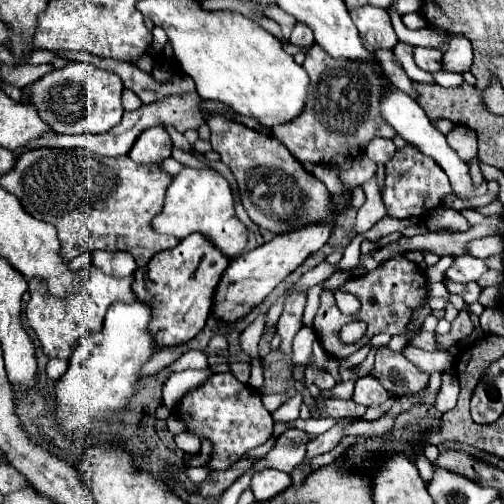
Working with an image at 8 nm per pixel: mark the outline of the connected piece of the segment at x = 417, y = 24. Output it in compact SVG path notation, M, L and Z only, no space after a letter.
M408 13L408 15L402 15L402 21L408 29L422 29L426 27L426 19L422 19L418 13Z

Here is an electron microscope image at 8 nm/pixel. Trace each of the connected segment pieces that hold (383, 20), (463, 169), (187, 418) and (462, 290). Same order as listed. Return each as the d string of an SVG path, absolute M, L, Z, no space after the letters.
M364 5L364 7L352 9L350 17L352 17L358 33L362 35L364 47L370 53L374 53L378 49L392 51L396 47L398 37L392 29L392 23L390 23L390 17L388 17L386 9Z
M392 89L392 93L388 93L384 97L380 111L382 111L382 117L396 129L396 133L402 139L406 139L410 145L414 145L424 155L432 157L444 169L444 173L448 175L448 179L452 183L454 193L474 193L476 191L476 185L470 179L470 171L468 171L470 167L456 155L454 149L450 149L450 145L446 143L446 135L442 135L438 129L434 129L428 115L424 113L424 109L414 99L410 99L406 93L400 93L398 89Z
M214 373L200 387L184 395L172 409L172 415L186 425L186 433L208 439L212 453L208 461L210 471L228 469L246 451L256 449L272 437L272 415L264 409L260 395L250 385L240 383L232 373Z
M450 281L443 282L451 294L461 296L467 305L478 301L482 291L477 282L469 282L467 284L452 283Z

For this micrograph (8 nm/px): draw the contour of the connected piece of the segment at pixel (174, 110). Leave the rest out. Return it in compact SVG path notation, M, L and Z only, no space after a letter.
M192 91L192 93L182 93L182 95L170 95L170 97L162 97L150 105L142 105L140 109L136 111L130 111L130 113L124 113L122 115L122 121L106 131L106 133L100 133L100 135L92 135L92 133L86 133L86 135L58 135L58 133L44 133L42 137L36 137L34 141L30 141L26 147L18 149L16 151L16 157L20 157L24 151L30 151L30 149L38 149L38 147L62 147L62 149L70 149L70 147L84 147L84 149L90 149L92 153L96 155L104 155L104 157L118 157L118 155L126 155L134 141L138 139L138 135L150 127L156 127L156 125L162 125L162 127L174 127L176 131L184 133L188 129L200 129L202 125L208 125L208 119L212 117L212 113L208 113L206 109L202 109L202 97Z

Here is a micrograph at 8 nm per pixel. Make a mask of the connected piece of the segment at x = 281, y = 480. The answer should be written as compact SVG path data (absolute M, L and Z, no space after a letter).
M262 469L262 471L256 471L252 477L252 491L258 501L272 499L284 489L288 489L290 485L292 485L290 475L278 469Z

